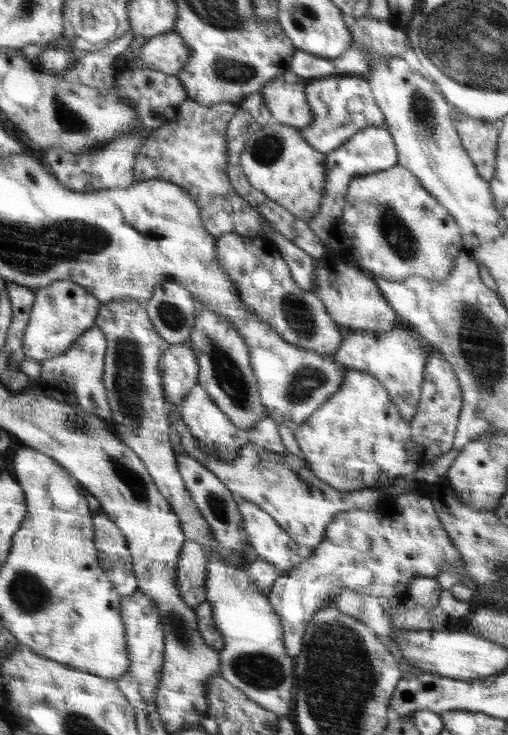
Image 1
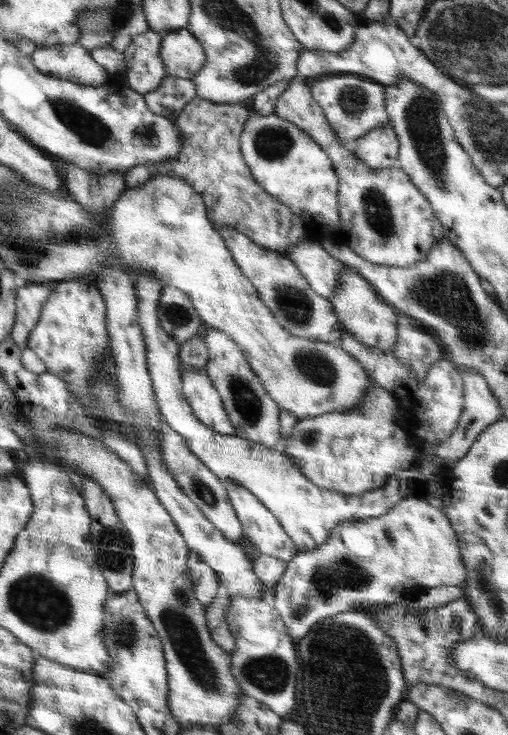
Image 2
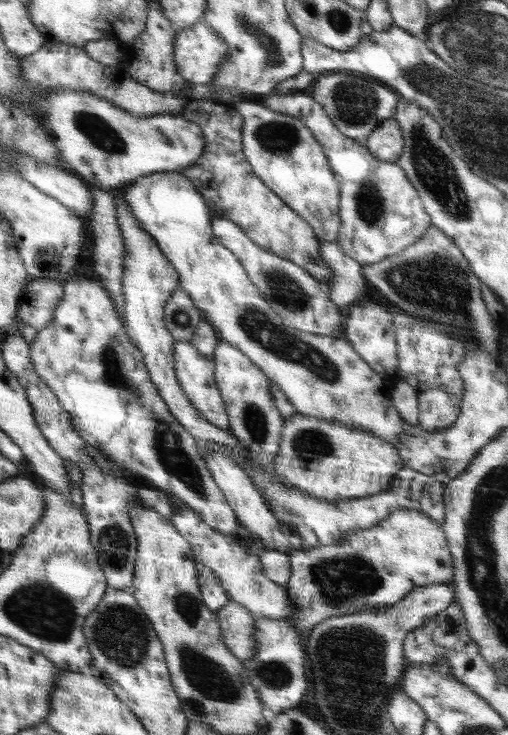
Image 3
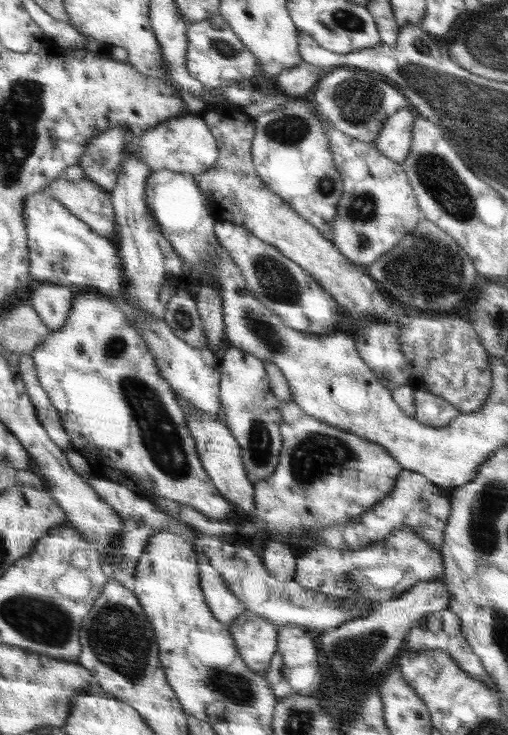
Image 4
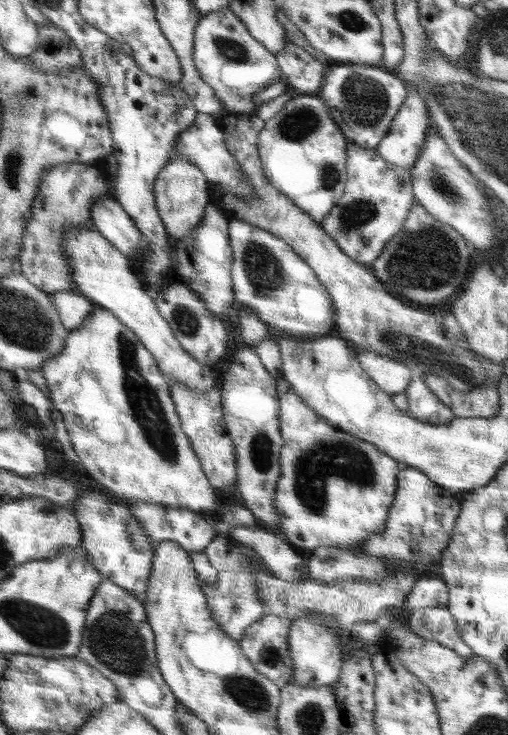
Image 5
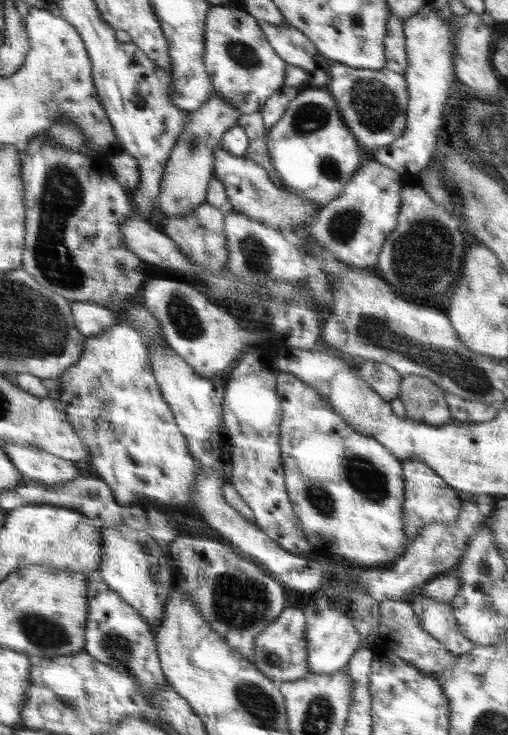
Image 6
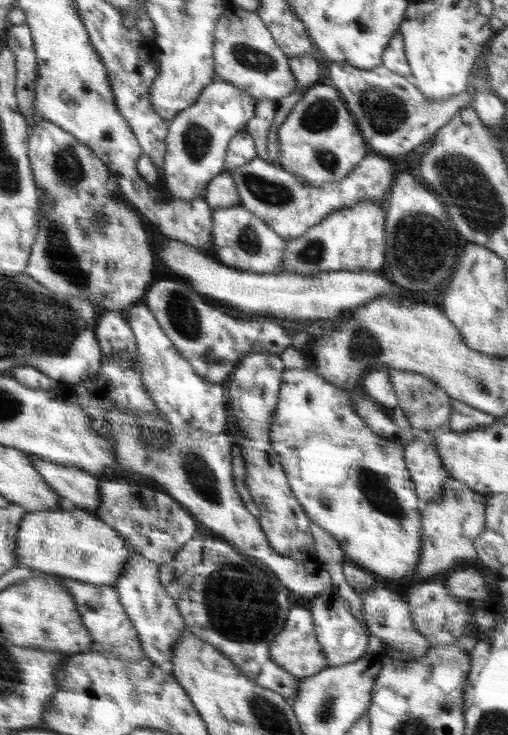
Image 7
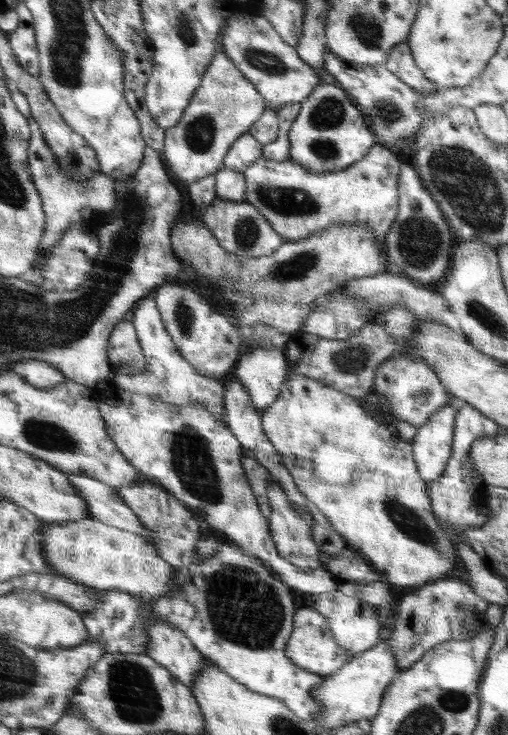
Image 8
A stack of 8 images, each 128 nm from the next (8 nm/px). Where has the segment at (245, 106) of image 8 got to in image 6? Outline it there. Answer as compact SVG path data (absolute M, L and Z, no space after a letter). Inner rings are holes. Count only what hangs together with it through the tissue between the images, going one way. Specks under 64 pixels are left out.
M212 92L202 108L188 111L187 124L175 141L166 163L157 203L164 216L188 215L205 202L210 179L214 177L214 150L222 146L222 134L237 126L243 114L229 102L223 101L218 93Z

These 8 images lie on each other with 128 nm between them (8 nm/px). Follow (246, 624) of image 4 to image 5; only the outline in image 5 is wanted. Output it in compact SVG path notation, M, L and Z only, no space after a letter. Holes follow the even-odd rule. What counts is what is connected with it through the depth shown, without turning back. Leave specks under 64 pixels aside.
M267 613L258 622L248 626L244 636L237 641L254 669L281 685L288 683L294 674L294 663L292 663L288 643L286 643L286 638L289 638L292 620L294 620L294 617L290 617L290 615L278 616Z

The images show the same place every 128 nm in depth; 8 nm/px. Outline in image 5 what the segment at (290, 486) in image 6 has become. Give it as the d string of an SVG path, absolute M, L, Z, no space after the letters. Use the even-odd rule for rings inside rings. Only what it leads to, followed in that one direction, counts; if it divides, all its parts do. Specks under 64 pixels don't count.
M285 378L277 381L280 432L285 442L280 451L281 472L274 494L274 507L281 536L295 549L309 553L320 546L332 546L362 553L362 544L374 534L382 534L388 510L394 502L398 473L402 466L371 442L331 425L304 403Z

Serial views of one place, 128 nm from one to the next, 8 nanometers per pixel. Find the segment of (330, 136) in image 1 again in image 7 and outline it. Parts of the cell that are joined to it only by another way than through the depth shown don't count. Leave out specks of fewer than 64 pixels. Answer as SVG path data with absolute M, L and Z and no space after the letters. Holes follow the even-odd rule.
M328 61L328 74L338 89L346 107L350 109L355 122L364 135L371 152L383 156L406 154L443 128L460 108L472 106L474 89L454 94L448 99L428 99L411 79L396 74L384 65L373 69Z

